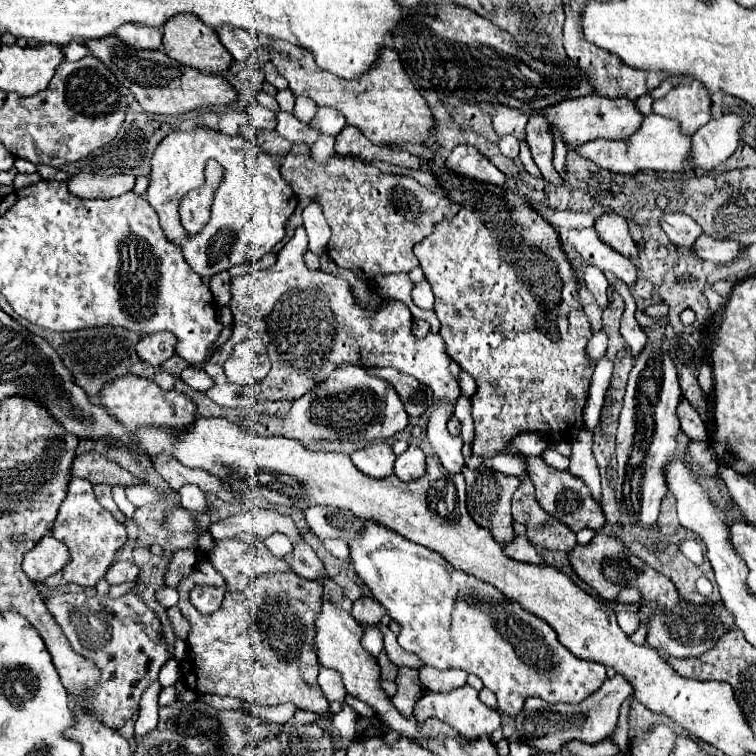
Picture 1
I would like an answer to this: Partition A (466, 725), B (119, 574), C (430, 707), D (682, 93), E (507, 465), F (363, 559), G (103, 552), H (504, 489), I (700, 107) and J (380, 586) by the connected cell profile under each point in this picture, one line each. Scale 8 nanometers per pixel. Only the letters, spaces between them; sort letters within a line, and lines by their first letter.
A C
B
D I
E
F J
G
H

